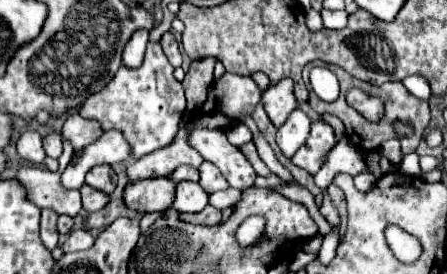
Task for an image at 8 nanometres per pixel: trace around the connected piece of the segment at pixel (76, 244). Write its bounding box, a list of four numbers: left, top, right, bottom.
[62,229,94,253]

